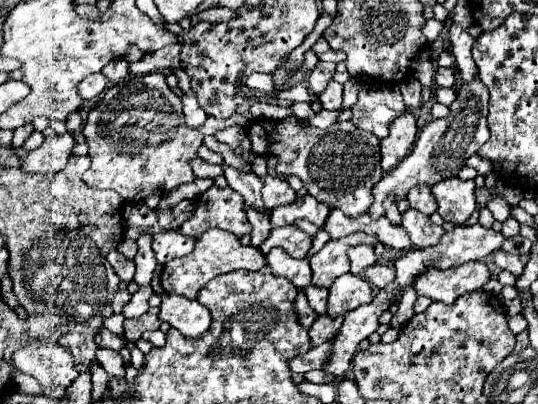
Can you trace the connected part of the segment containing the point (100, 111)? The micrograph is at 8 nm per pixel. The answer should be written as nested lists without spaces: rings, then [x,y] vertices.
[[[151,72],[141,78],[127,78],[111,86],[97,106],[89,112],[85,124],[85,138],[89,144],[91,168],[83,182],[91,190],[115,190],[125,202],[145,202],[151,194],[163,196],[179,184],[193,182],[195,174],[191,160],[197,158],[197,148],[203,144],[203,130],[191,130],[183,122],[181,98],[167,86],[163,72]]]

